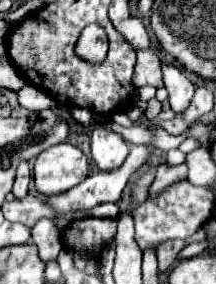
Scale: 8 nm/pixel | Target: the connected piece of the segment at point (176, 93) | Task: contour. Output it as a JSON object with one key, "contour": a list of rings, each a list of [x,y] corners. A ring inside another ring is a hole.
{"contour":[[[162,65],[162,75],[164,75],[164,87],[170,93],[170,107],[176,113],[176,117],[172,119],[174,125],[168,125],[168,133],[180,135],[190,127],[184,121],[184,113],[194,97],[194,83],[188,79],[188,73],[176,65]]]}

